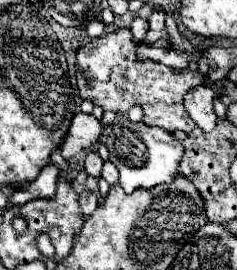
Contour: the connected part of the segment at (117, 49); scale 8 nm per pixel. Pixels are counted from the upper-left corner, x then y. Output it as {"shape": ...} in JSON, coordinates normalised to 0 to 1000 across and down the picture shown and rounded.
{"shape":[[[549,107],[481,115],[430,137],[414,167],[405,152],[388,152],[388,167],[329,181],[321,248],[338,359],[388,374],[439,411],[540,419],[565,389],[591,389],[608,404],[599,456],[616,463],[667,463],[709,493],[734,485],[802,493],[827,470],[810,463],[802,433],[776,411],[776,352],[861,300],[844,263],[802,256],[751,263],[633,219],[591,219]]]}

